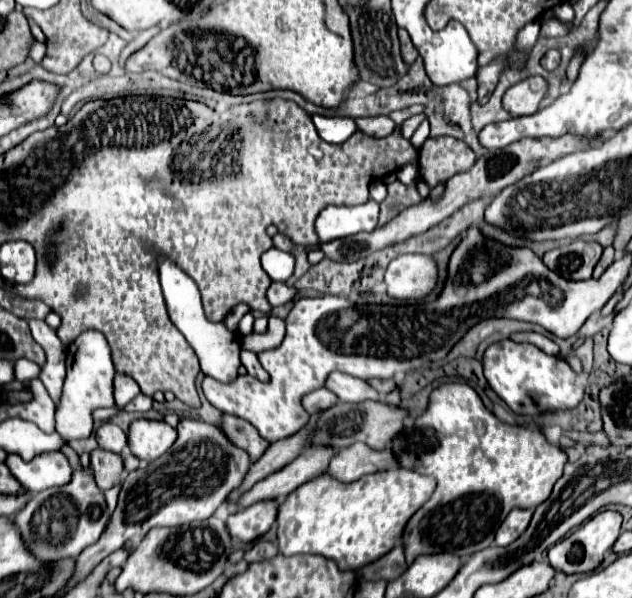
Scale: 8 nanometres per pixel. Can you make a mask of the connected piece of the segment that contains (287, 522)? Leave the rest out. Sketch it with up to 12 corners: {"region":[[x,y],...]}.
{"region":[[315,477],[279,505],[279,551],[355,571],[401,541],[437,481]]}

